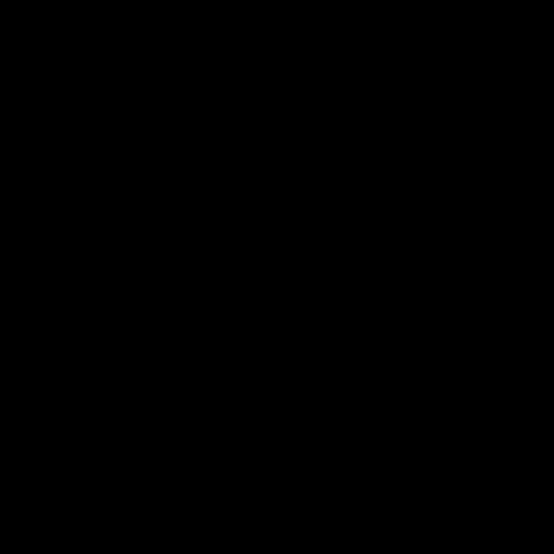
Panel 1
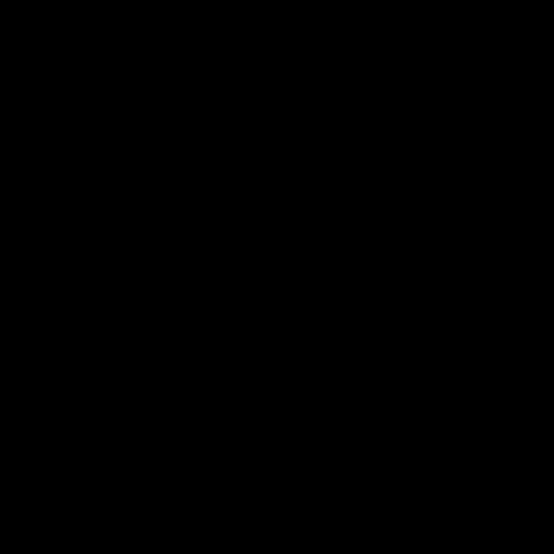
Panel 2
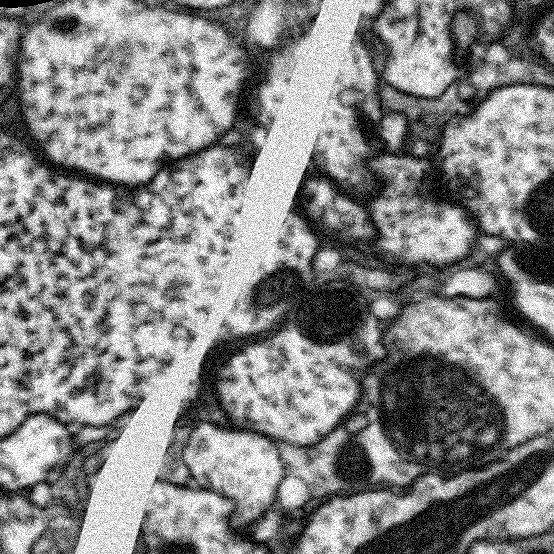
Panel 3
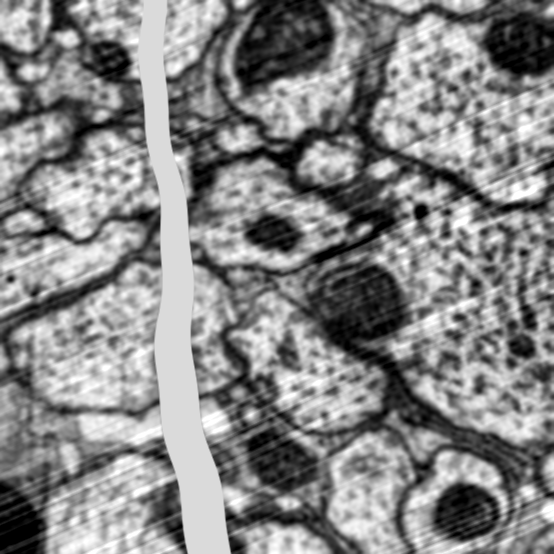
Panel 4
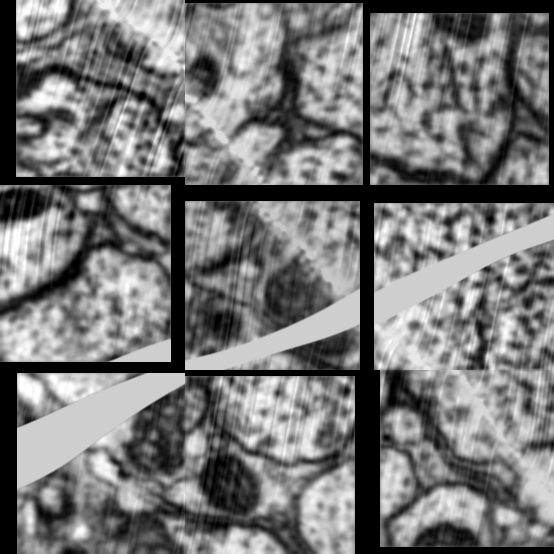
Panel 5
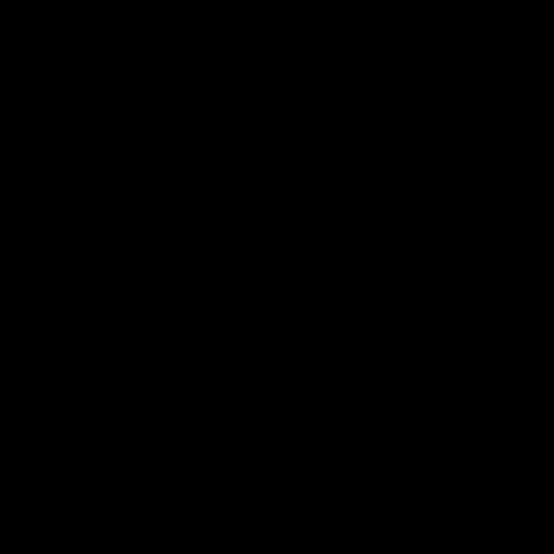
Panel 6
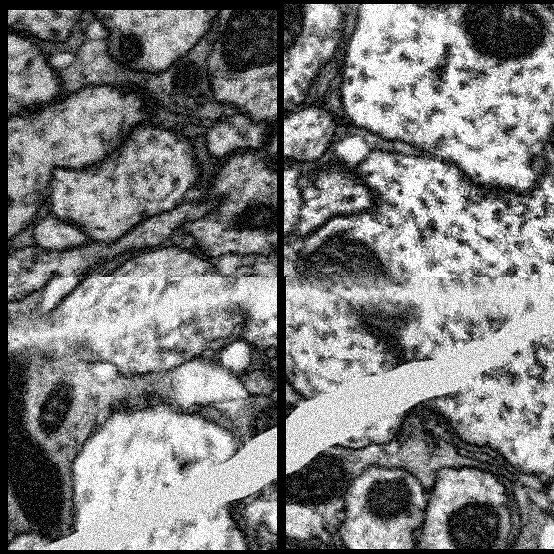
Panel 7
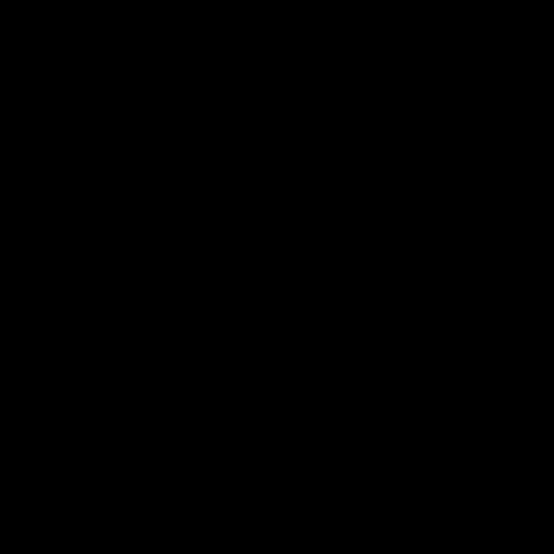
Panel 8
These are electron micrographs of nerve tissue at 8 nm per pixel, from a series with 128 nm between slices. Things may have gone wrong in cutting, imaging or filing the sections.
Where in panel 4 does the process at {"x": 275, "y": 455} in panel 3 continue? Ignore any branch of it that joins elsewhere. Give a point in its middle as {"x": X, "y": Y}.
{"x": 367, "y": 476}

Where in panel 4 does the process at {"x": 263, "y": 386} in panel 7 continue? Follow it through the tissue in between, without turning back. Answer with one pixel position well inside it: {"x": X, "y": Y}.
{"x": 250, "y": 415}

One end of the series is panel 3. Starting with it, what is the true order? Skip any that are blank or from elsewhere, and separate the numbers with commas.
3, 5, 4, 7

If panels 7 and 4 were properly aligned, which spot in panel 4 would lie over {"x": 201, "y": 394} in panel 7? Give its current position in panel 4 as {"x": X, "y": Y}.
{"x": 215, "y": 426}

